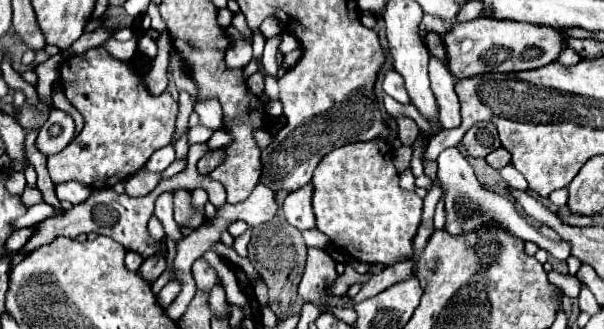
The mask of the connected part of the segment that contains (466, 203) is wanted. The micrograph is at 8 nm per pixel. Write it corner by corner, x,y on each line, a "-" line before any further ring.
460,146
454,148
446,148
440,156
438,156
438,180
442,182
442,190
444,190
444,198
446,198
446,226
450,230
450,234
462,234
462,232
470,232
486,222
494,222
498,226
506,226
506,230
510,230
514,236
522,238
522,240
532,240
536,242
542,250
550,252
554,258
558,260
566,260
572,252
570,244
566,240
554,242
554,240
546,240
542,234
538,234
538,230
534,226
530,226
524,218
518,216
518,212
514,210
512,200
508,200
506,196
500,196
496,192
484,190
480,186
480,182
474,176
472,166
468,164
464,152
460,150

